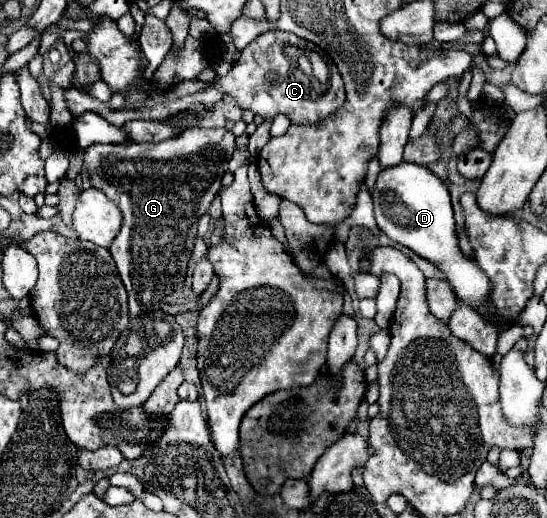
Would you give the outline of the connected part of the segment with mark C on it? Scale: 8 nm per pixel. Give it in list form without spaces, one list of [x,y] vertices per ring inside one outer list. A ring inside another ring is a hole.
[[[281,30],[263,32],[251,44],[247,44],[245,50],[241,50],[239,60],[233,64],[229,74],[219,76],[213,82],[185,80],[183,84],[179,84],[179,88],[175,88],[175,92],[171,92],[171,96],[163,96],[163,100],[151,100],[151,104],[147,104],[147,108],[123,108],[121,106],[119,110],[111,110],[109,104],[103,104],[97,98],[91,98],[89,94],[77,90],[77,88],[65,88],[63,96],[65,96],[67,110],[73,116],[77,116],[79,112],[91,110],[91,112],[101,114],[113,126],[123,126],[125,122],[135,120],[135,118],[165,120],[165,116],[171,116],[171,112],[181,112],[195,104],[213,106],[215,102],[223,102],[225,96],[229,96],[237,102],[239,108],[251,110],[255,116],[263,116],[263,124],[251,134],[251,140],[249,140],[251,160],[255,160],[255,156],[259,154],[257,144],[263,146],[269,140],[269,128],[277,114],[285,114],[291,120],[291,124],[315,126],[315,124],[327,120],[339,108],[343,108],[343,104],[347,100],[345,84],[343,84],[343,78],[341,78],[335,62],[327,54],[323,54],[323,50],[319,46],[297,38],[295,34],[281,32]],[[287,46],[291,46],[291,48],[287,48]],[[309,52],[319,52],[323,56],[323,60],[327,62],[327,66],[331,70],[331,78],[327,84],[321,84],[311,74],[309,60],[307,60]]]

